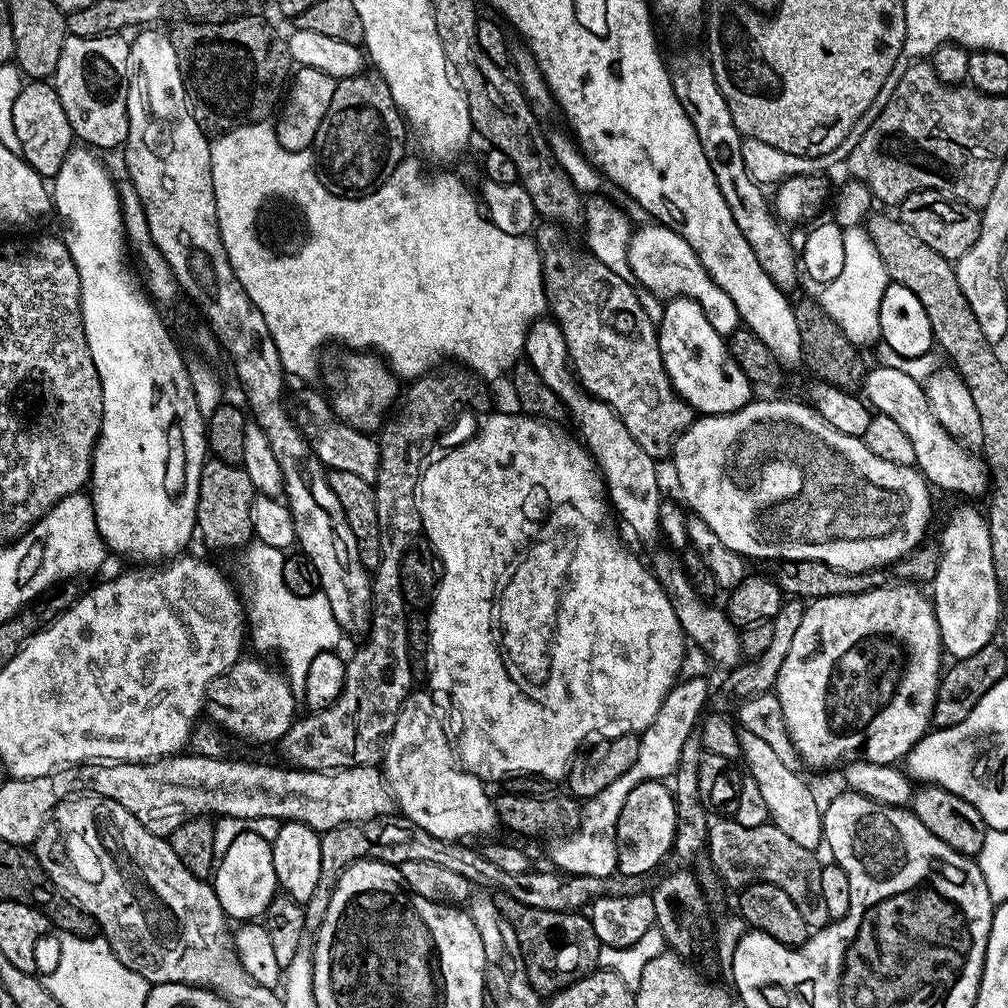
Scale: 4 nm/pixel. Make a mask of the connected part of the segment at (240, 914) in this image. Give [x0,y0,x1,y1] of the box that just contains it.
[210,832,278,921]

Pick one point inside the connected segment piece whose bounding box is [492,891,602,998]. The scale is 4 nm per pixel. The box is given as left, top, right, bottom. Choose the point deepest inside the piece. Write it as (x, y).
(558, 948)

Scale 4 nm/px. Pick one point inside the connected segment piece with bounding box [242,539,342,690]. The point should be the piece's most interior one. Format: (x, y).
(298, 628)

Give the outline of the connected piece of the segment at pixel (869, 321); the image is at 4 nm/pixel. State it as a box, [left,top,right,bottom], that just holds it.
[818,226,889,350]

